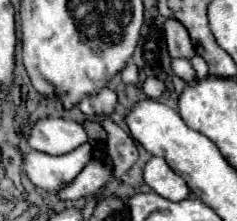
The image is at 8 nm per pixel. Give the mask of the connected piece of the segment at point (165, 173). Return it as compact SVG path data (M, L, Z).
M154 156L146 164L144 180L156 194L160 194L170 202L182 202L190 194L186 182L166 164L164 158L158 158L158 156Z

